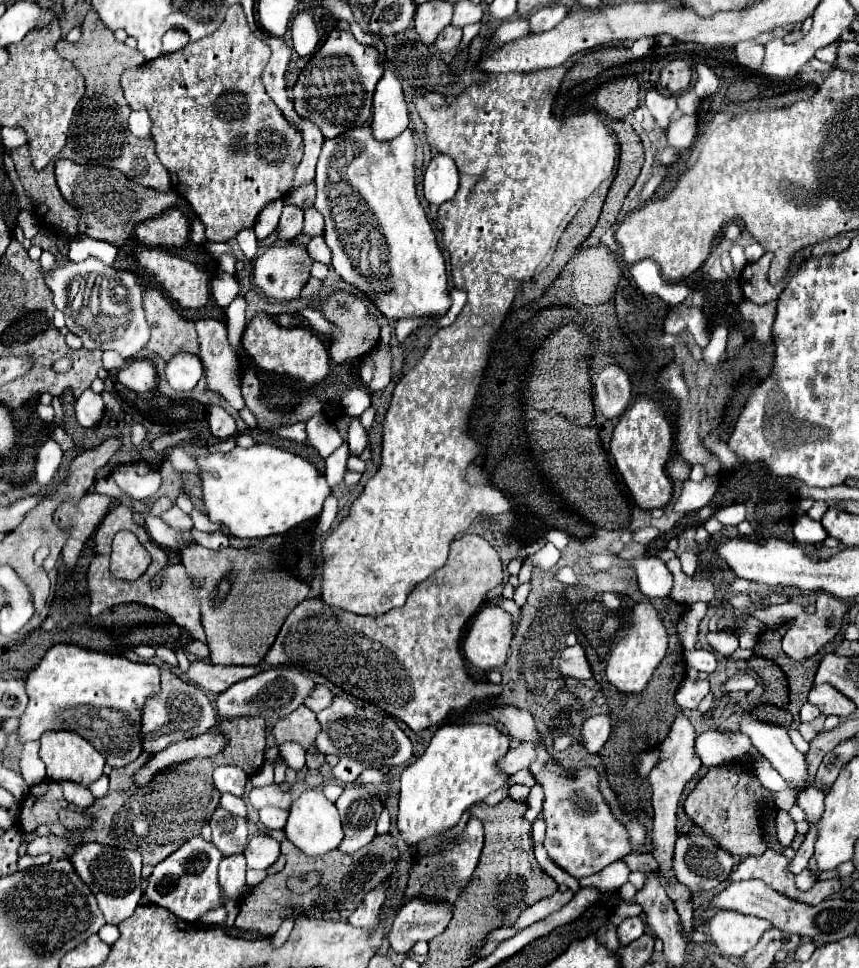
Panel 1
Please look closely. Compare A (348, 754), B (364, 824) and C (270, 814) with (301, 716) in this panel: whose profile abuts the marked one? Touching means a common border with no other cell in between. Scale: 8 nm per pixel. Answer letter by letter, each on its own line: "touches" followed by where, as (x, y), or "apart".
A: touches (320, 725)
B: apart
C: apart

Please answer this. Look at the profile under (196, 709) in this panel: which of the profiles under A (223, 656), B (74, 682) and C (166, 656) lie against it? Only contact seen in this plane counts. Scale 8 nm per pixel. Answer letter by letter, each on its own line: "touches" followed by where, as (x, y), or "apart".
A: apart
B: touches (144, 706)
C: touches (168, 668)

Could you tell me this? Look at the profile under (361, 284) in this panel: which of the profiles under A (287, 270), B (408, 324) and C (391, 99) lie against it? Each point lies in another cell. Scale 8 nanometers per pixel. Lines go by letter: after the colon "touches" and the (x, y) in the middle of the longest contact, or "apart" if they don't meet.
A: apart
B: touches (409, 317)
C: touches (385, 140)

